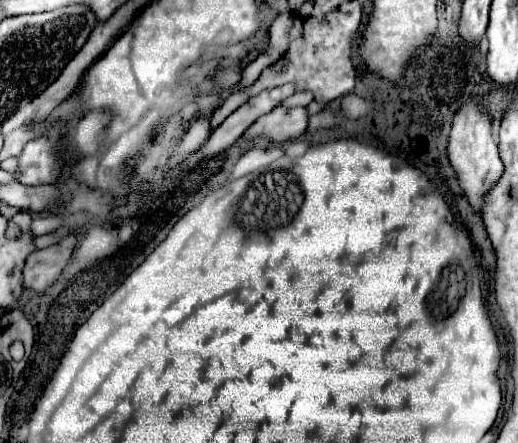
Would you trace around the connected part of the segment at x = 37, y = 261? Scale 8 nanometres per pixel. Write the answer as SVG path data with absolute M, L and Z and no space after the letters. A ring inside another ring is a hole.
M66 236L62 242L36 250L26 258L24 270L22 270L22 286L24 290L44 292L62 272L66 262L72 256L76 244L76 236Z

